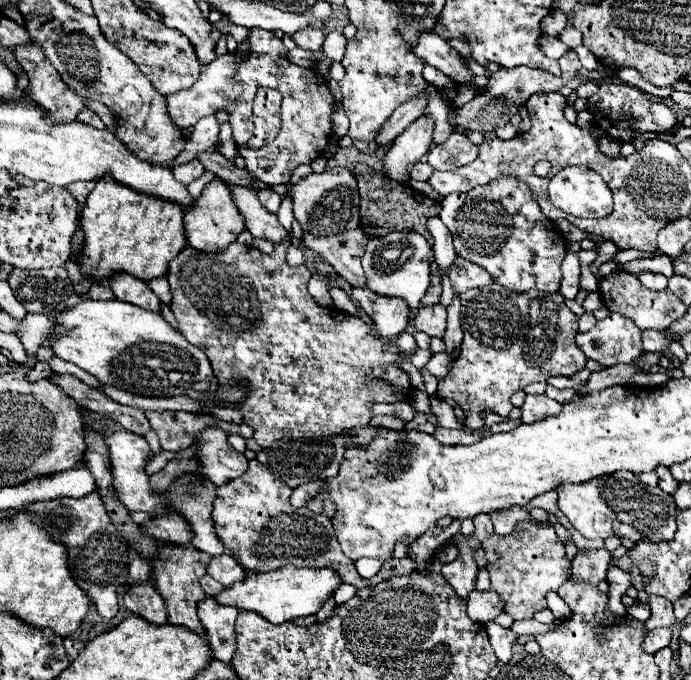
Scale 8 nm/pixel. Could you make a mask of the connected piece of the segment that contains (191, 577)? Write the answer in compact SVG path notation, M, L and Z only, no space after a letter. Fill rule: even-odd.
M162 544L160 546L160 552L158 552L158 558L154 564L154 572L156 572L156 588L166 602L168 624L184 626L184 628L204 636L204 628L202 628L200 618L196 614L196 606L200 600L206 598L204 590L200 588L200 578L206 574L210 560L212 560L212 556L208 556L206 552L200 552L192 544L188 544L188 546Z

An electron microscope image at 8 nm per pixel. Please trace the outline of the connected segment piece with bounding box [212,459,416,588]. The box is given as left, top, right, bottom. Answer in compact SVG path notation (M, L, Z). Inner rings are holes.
M256 459L249 460L248 472L216 490L214 500L214 526L228 548L228 552L240 562L240 566L256 572L270 572L286 564L294 566L306 566L306 568L332 568L338 572L342 582L352 584L356 588L374 586L376 582L382 582L392 576L400 574L412 574L416 570L416 564L412 558L402 560L386 560L378 576L366 580L362 578L354 562L344 556L344 552L338 546L338 540L332 530L332 508L314 514L306 508L294 510L288 502L292 488L286 486L282 480L276 480L270 474L268 468L262 466ZM258 472L258 474L254 474Z

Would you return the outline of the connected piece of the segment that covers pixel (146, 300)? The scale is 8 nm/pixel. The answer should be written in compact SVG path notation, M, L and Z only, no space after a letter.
M116 274L110 280L110 288L116 300L122 300L122 302L128 302L152 312L160 312L160 298L142 280L136 280L134 276Z

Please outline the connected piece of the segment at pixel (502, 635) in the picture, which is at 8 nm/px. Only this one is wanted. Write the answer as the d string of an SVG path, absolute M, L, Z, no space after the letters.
M488 622L488 624L486 624L486 630L488 630L490 644L492 644L492 648L494 648L498 660L508 662L508 660L512 658L512 646L514 646L514 640L516 640L518 636L516 636L512 630L498 626L496 622Z

